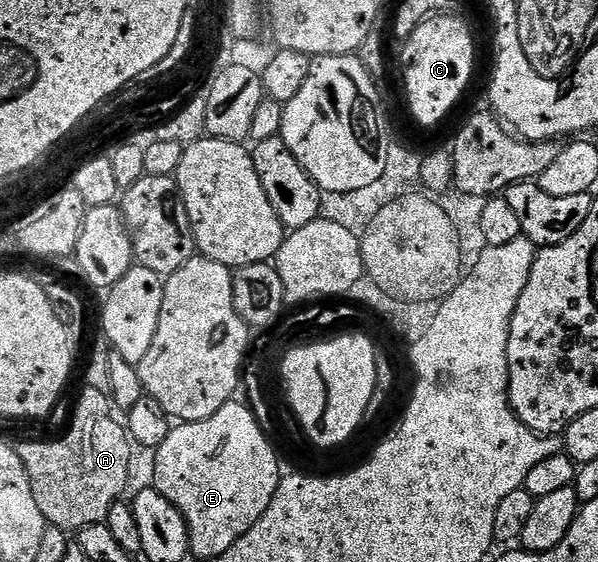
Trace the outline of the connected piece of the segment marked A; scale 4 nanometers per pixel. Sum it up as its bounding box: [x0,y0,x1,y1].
[16,385,131,533]

